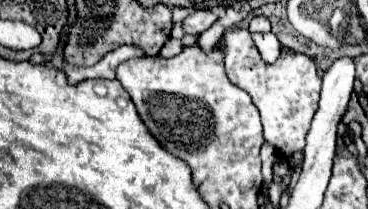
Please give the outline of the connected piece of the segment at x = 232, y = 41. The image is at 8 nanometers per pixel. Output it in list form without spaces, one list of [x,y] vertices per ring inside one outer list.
[[[232,28],[232,32],[224,34],[224,52],[226,52],[226,74],[228,78],[246,90],[262,116],[264,138],[276,146],[280,156],[292,156],[294,152],[304,148],[306,132],[310,130],[310,122],[318,104],[318,74],[314,62],[300,54],[300,64],[296,58],[284,58],[284,66],[280,62],[268,66],[262,62],[248,30]]]

